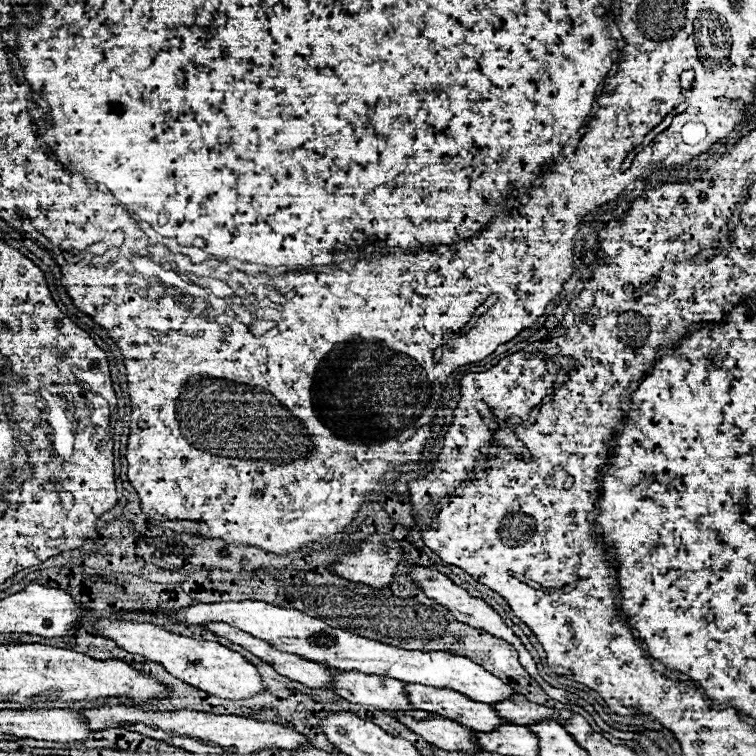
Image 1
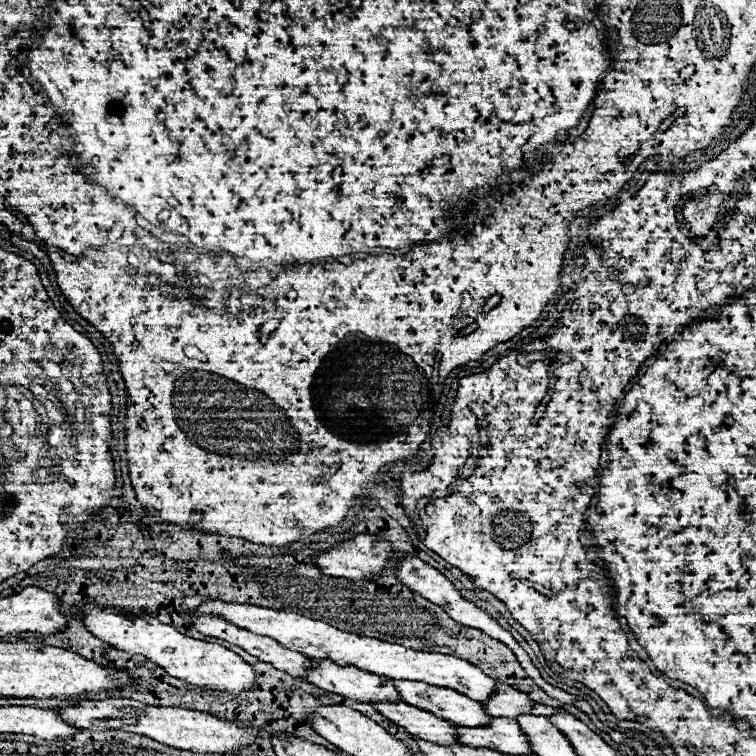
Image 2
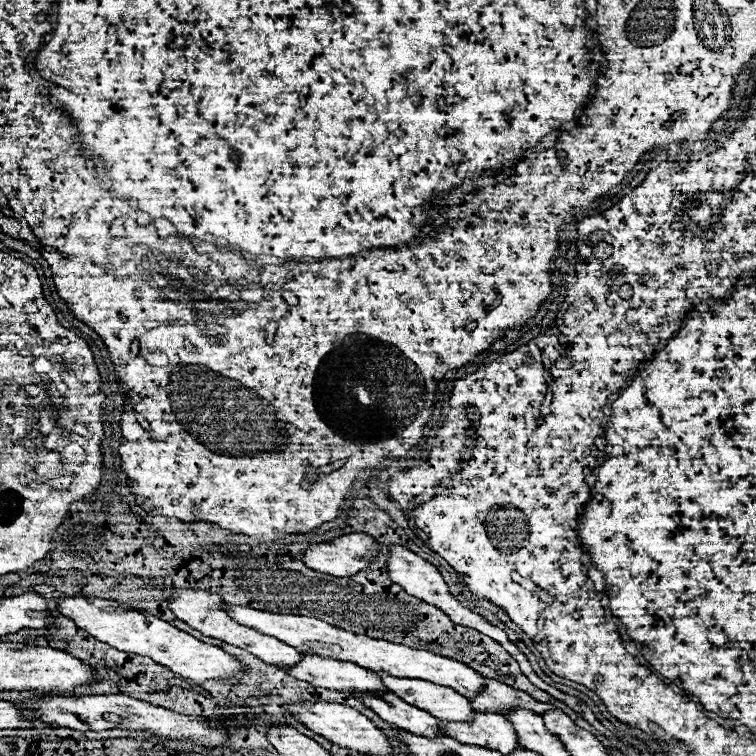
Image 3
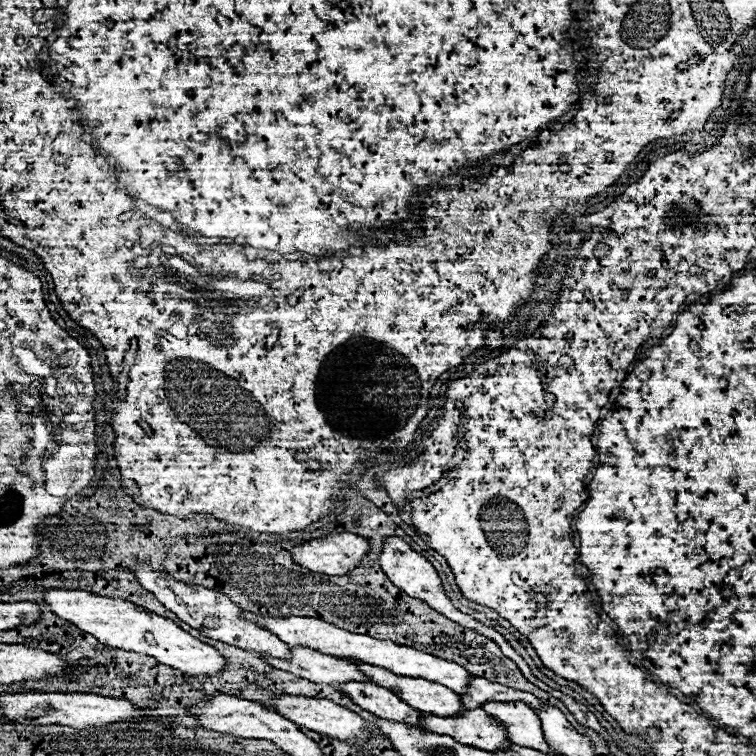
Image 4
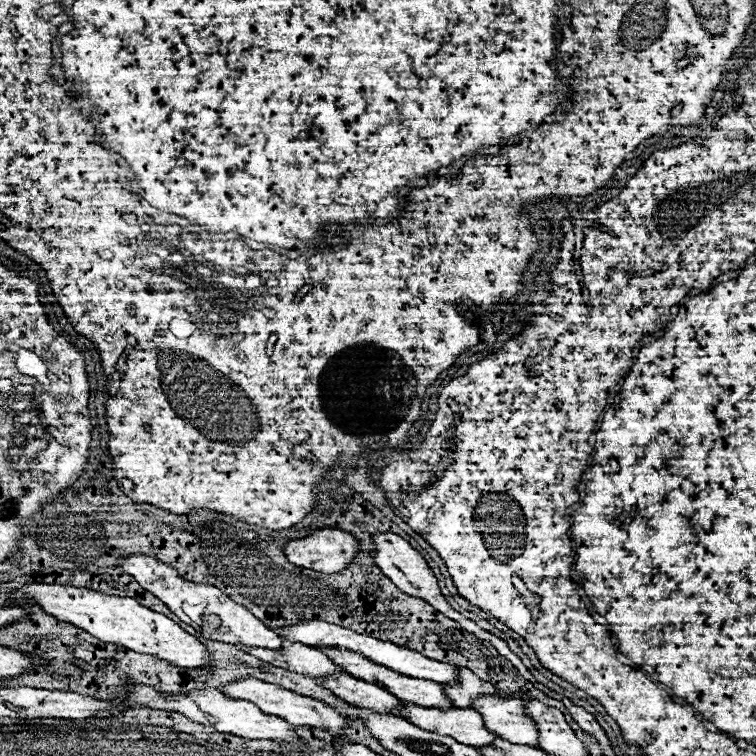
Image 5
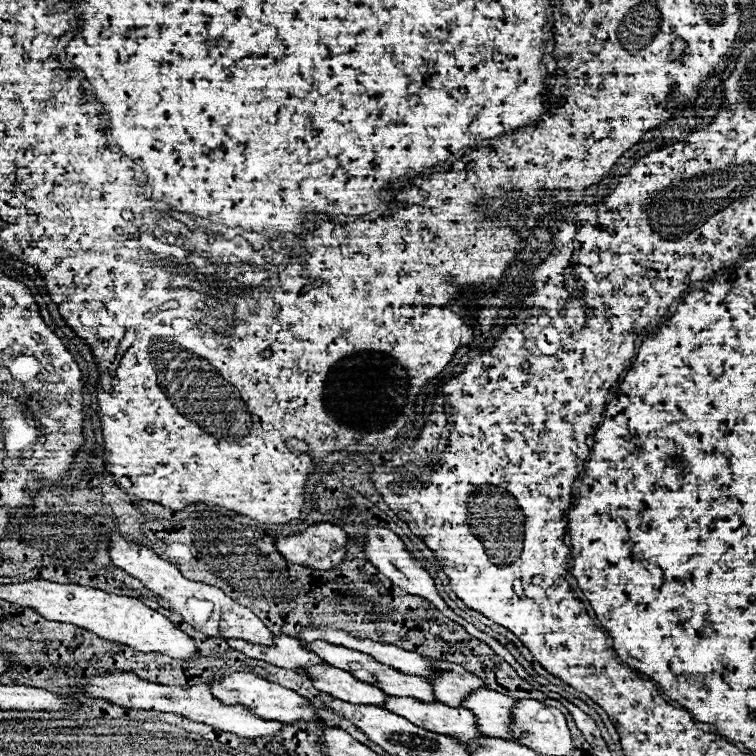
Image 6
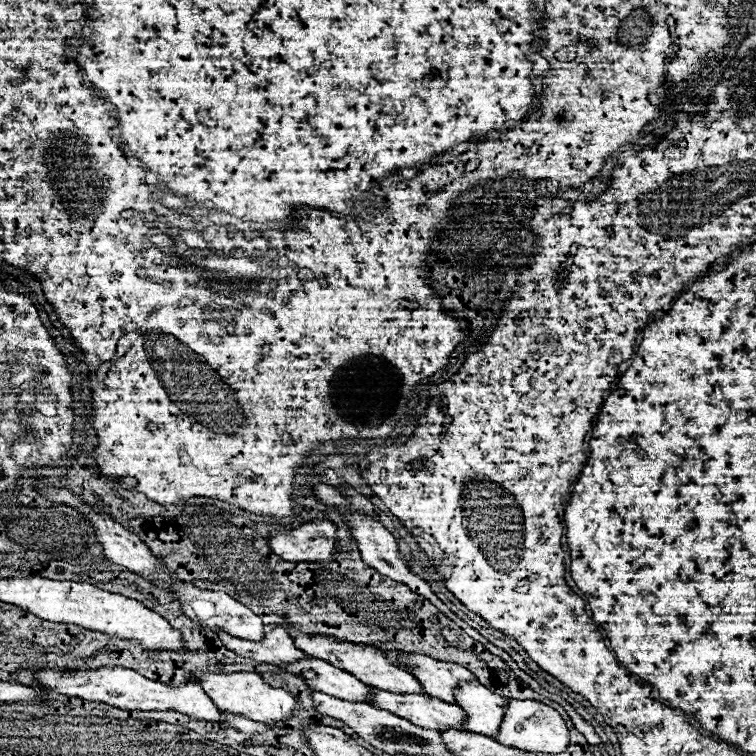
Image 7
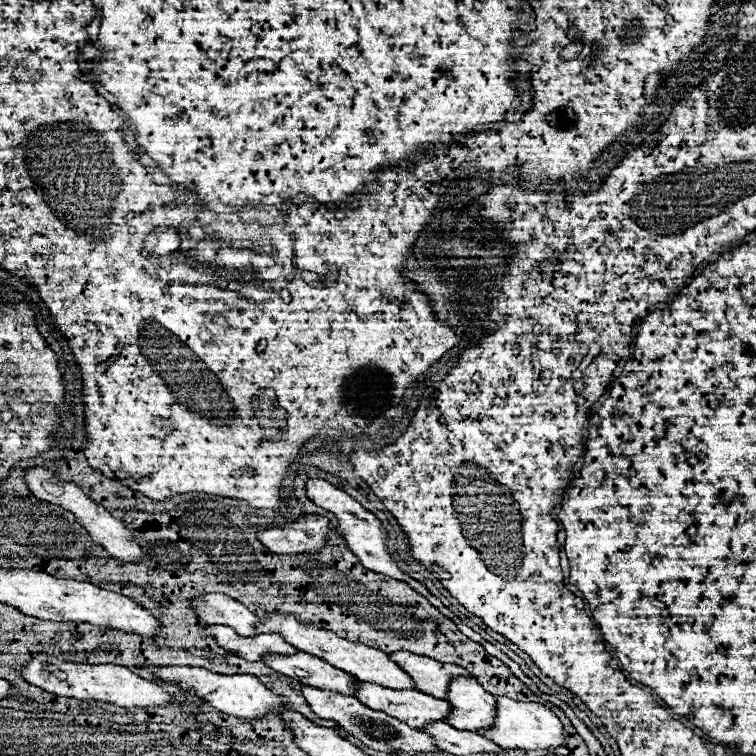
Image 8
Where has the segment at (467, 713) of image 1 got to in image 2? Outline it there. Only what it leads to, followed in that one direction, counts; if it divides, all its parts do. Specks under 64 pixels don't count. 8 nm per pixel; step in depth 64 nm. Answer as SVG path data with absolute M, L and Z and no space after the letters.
M396 680L396 688L400 698L410 706L420 710L428 710L432 714L440 714L440 718L448 718L448 722L456 722L456 726L486 726L492 716L484 712L484 706L468 696L452 690L430 686L424 682L408 682Z

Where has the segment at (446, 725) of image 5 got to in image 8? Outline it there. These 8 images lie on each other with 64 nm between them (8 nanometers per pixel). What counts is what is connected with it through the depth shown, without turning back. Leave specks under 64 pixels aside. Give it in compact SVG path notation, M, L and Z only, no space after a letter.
M360 682L356 696L366 706L372 706L372 710L384 710L386 714L392 714L392 718L400 718L416 728L442 722L452 712L452 706L446 700L432 698L420 690L392 690L372 682Z

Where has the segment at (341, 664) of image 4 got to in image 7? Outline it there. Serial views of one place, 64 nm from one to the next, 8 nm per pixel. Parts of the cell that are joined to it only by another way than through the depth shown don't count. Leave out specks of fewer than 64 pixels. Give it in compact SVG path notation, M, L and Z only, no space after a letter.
M282 628L270 630L264 636L264 642L248 642L248 640L242 640L242 638L232 638L230 634L224 634L222 630L218 630L218 636L228 650L242 654L244 658L266 662L266 664L284 666L284 664L308 658L308 654L304 654L302 650L298 650L294 646L294 640Z

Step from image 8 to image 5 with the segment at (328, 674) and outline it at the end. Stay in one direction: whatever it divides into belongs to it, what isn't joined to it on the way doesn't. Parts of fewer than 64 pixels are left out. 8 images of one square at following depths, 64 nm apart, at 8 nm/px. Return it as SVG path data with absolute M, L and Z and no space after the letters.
M336 674L332 678L320 680L320 684L328 690L332 690L338 698L358 706L358 708L366 708L366 710L376 710L380 714L396 714L400 716L400 700L390 694L388 690L358 680L350 674Z

